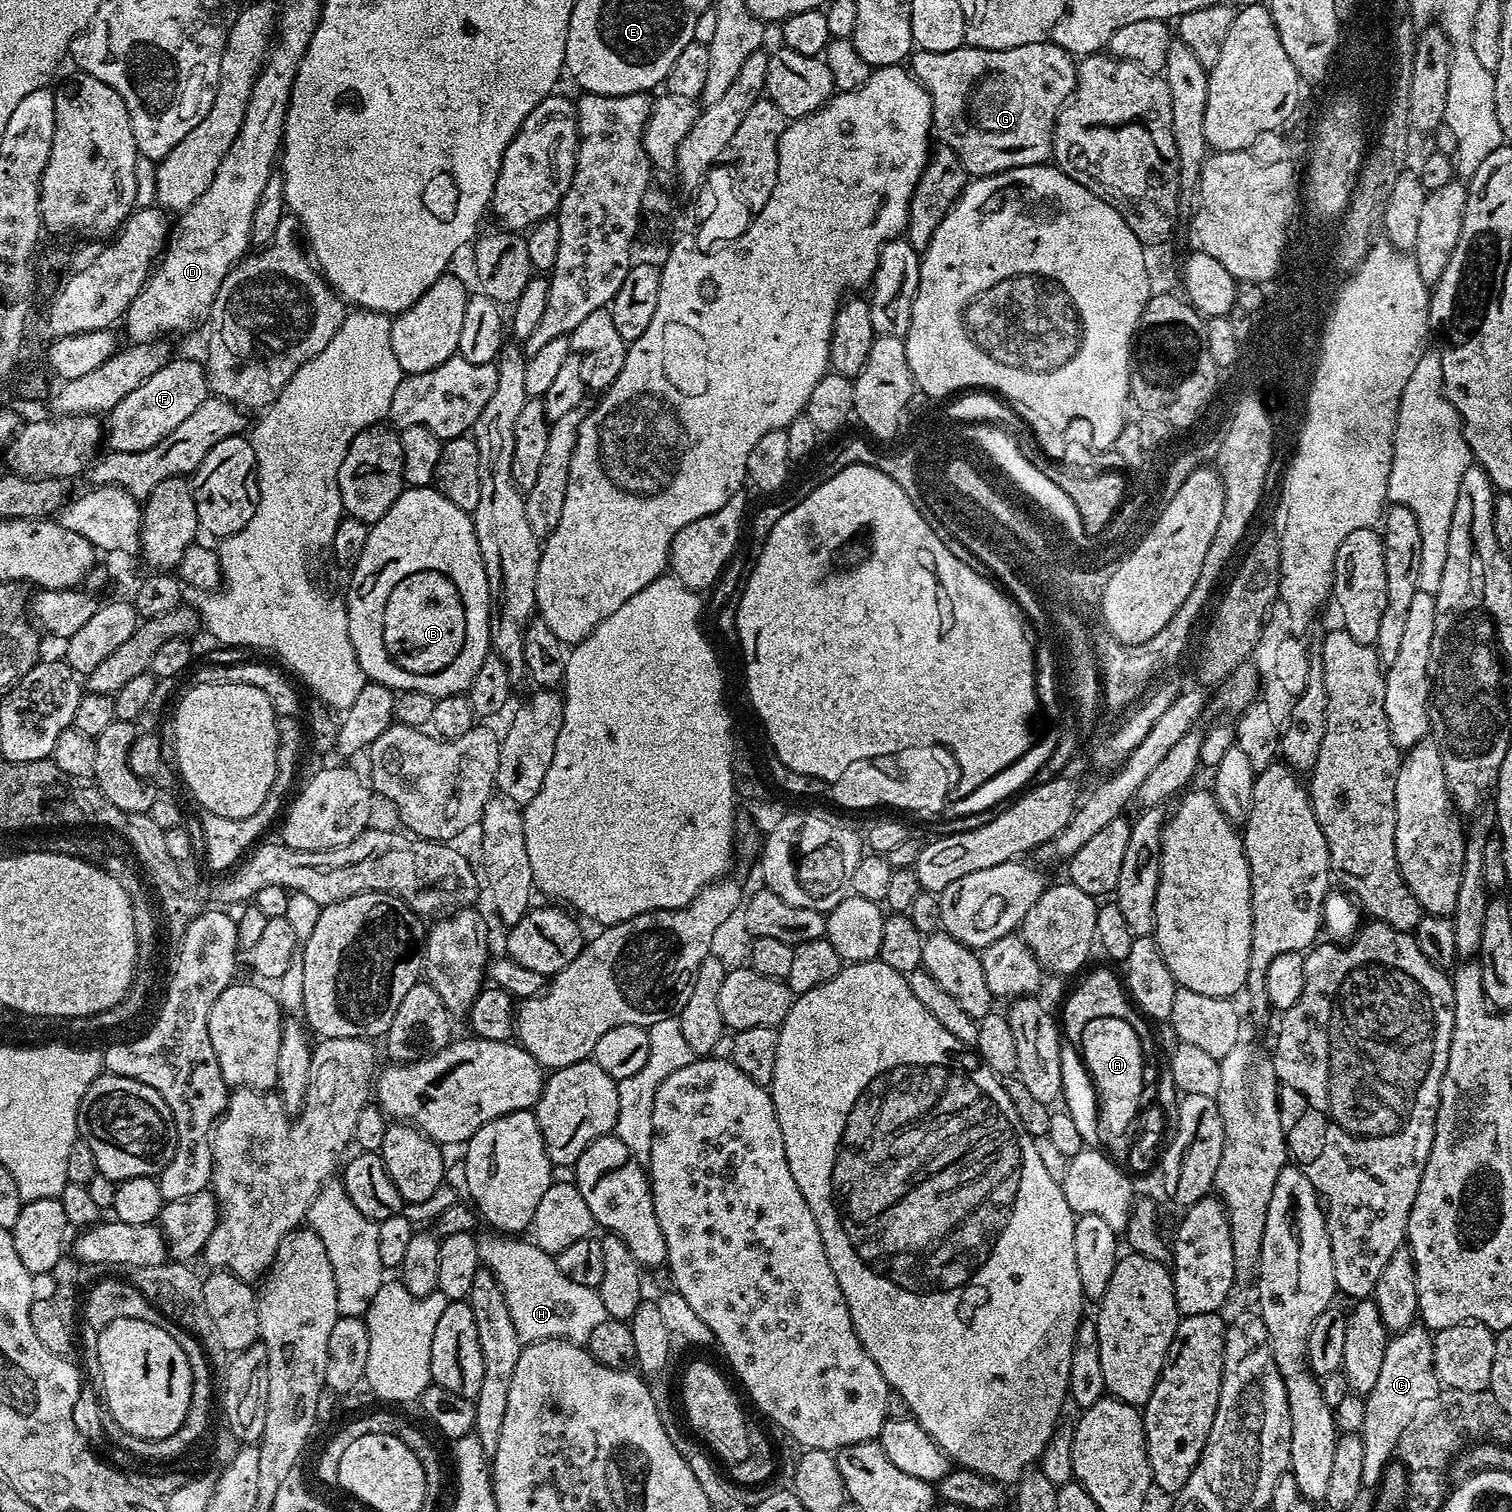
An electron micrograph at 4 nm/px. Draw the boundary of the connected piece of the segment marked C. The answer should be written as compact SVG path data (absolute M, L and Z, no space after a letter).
M1411 1326L1395 1333L1386 1346L1382 1371L1374 1390L1366 1394L1366 1418L1359 1430L1362 1442L1362 1482L1365 1486L1379 1485L1384 1467L1393 1459L1400 1435L1413 1423L1416 1411L1424 1403L1435 1401L1442 1391L1440 1379L1434 1370L1433 1333L1423 1326Z

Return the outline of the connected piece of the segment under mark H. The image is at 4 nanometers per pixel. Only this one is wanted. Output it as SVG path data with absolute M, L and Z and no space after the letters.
M498 1234L482 1244L483 1265L491 1270L494 1278L498 1278L498 1286L506 1300L510 1319L514 1322L514 1330L518 1330L521 1342L534 1340L570 1340L574 1344L583 1345L589 1338L594 1326L609 1319L606 1306L602 1306L599 1291L590 1286L578 1286L578 1282L570 1282L562 1270L558 1270L555 1255L542 1250L531 1239L507 1238Z

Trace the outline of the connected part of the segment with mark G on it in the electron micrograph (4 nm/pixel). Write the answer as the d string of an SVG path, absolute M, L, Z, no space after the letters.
M1047 39L1030 42L1026 46L1014 46L1010 50L986 50L985 48L973 48L971 46L963 46L945 53L930 53L916 50L913 51L910 57L910 71L912 75L916 77L916 81L930 94L932 127L935 135L937 137L940 135L939 143L943 147L954 150L954 154L958 154L962 166L968 172L969 177L972 178L993 176L1011 168L1043 164L1052 156L1052 132L1056 129L1056 119L1058 118L1060 109L1067 104L1068 99L1072 97L1072 92L1076 89L1077 67L1077 61L1069 52L1062 50L1062 46L1053 44Z

